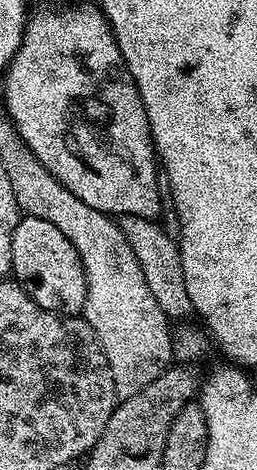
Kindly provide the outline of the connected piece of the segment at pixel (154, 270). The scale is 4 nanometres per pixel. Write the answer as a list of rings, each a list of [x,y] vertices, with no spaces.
[[[122,215],[118,219],[121,232],[125,236],[125,240],[129,244],[129,248],[133,248],[133,256],[137,256],[137,264],[141,264],[141,272],[145,275],[145,284],[149,284],[149,292],[153,292],[153,297],[157,299],[157,304],[161,304],[161,312],[167,314],[168,319],[183,318],[179,320],[187,320],[192,317],[193,311],[191,301],[189,300],[189,291],[185,289],[185,268],[181,260],[181,252],[179,251],[179,242],[174,237],[170,238],[165,231],[158,225],[158,221],[142,218],[141,216]]]

